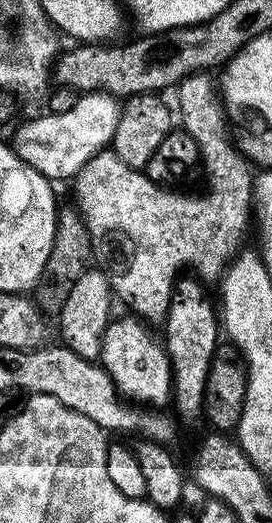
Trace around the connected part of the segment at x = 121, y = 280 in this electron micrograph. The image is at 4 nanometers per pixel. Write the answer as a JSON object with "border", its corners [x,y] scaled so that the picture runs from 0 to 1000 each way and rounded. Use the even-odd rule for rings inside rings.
{"border":[[[761,138],[702,141],[651,164],[658,203],[673,208],[665,241],[721,270],[739,323],[779,356],[776,367],[732,377],[643,371],[640,361],[555,346],[529,327],[478,323],[412,287],[353,293],[268,340],[268,382],[324,440],[338,488],[375,501],[368,507],[390,520],[412,564],[434,576],[441,572],[478,598],[555,620],[585,620],[610,610],[665,512],[699,507],[732,535],[761,543],[794,541],[816,530],[890,472],[886,459],[930,409],[930,319],[879,289],[857,249],[849,256],[835,243],[838,212],[798,178],[794,151],[787,157],[776,145]]]}

